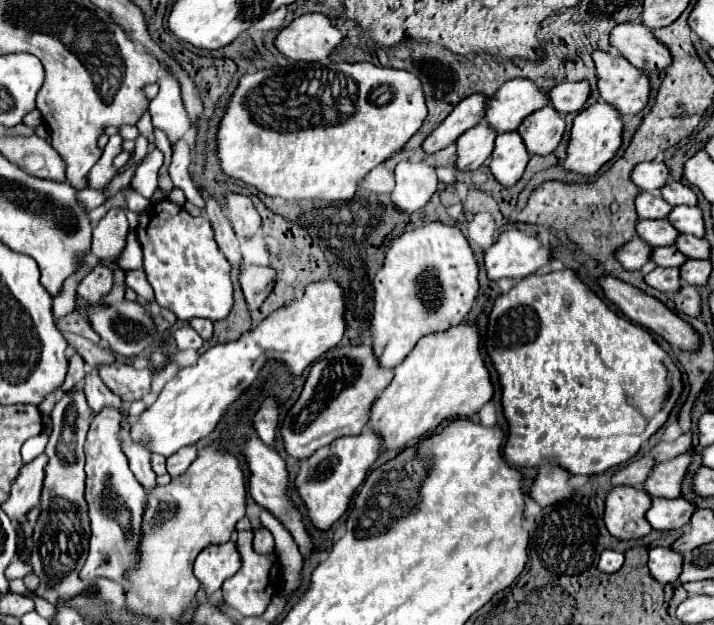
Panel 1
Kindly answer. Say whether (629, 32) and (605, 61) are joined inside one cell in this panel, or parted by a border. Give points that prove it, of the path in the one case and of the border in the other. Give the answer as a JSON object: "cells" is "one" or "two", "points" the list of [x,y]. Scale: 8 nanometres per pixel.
{"cells":"two","points":[[612,50],[625,57],[626,61],[631,62],[633,66],[641,69],[644,73],[648,73]]}

